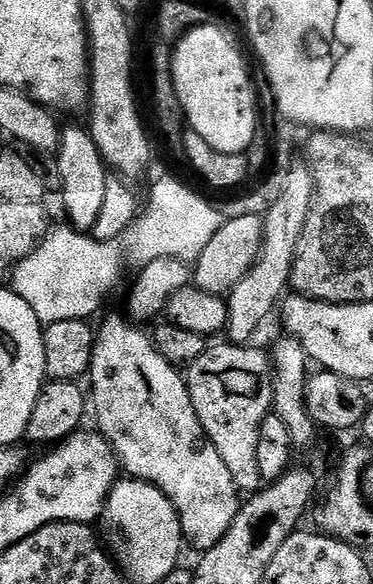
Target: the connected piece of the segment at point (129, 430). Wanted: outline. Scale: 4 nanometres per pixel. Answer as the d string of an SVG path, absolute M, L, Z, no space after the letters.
M121 315L107 316L95 331L87 391L91 396L92 418L93 415L97 418L96 430L112 445L120 470L126 476L155 485L169 498L179 517L184 542L204 553L223 538L227 529L231 529L231 521L235 521L239 506L237 486L227 465L223 465L223 457L219 457L219 449L211 445L203 425L199 425L186 376L160 355L152 338L137 328L140 326L132 325Z

